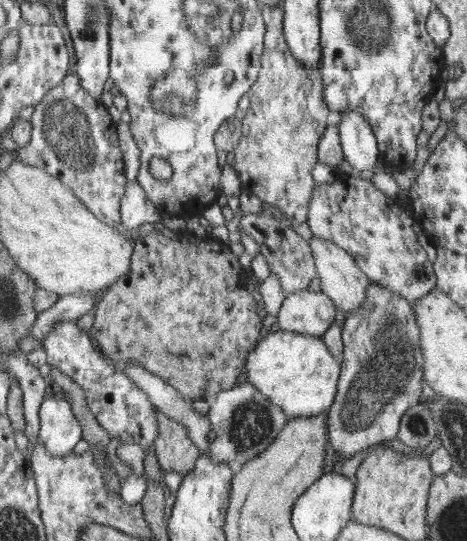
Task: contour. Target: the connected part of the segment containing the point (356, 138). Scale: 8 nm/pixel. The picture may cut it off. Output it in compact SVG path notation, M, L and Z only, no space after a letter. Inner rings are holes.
M360 111L344 113L339 121L344 155L352 167L351 176L359 176L376 167L382 159L379 143L372 125Z

